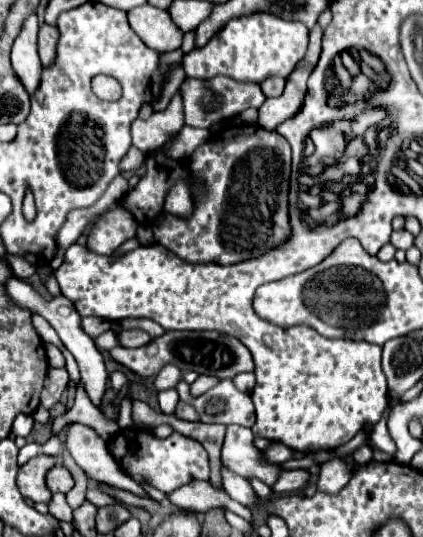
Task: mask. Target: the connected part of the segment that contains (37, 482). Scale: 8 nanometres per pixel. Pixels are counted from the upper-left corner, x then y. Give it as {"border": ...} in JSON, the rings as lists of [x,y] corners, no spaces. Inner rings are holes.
{"border":[[[39,454],[39,456],[31,458],[25,466],[19,468],[19,474],[17,474],[19,492],[31,502],[45,502],[45,504],[49,504],[53,494],[49,492],[49,488],[45,484],[45,474],[55,464],[57,464],[57,458],[53,458],[53,456]]]}

